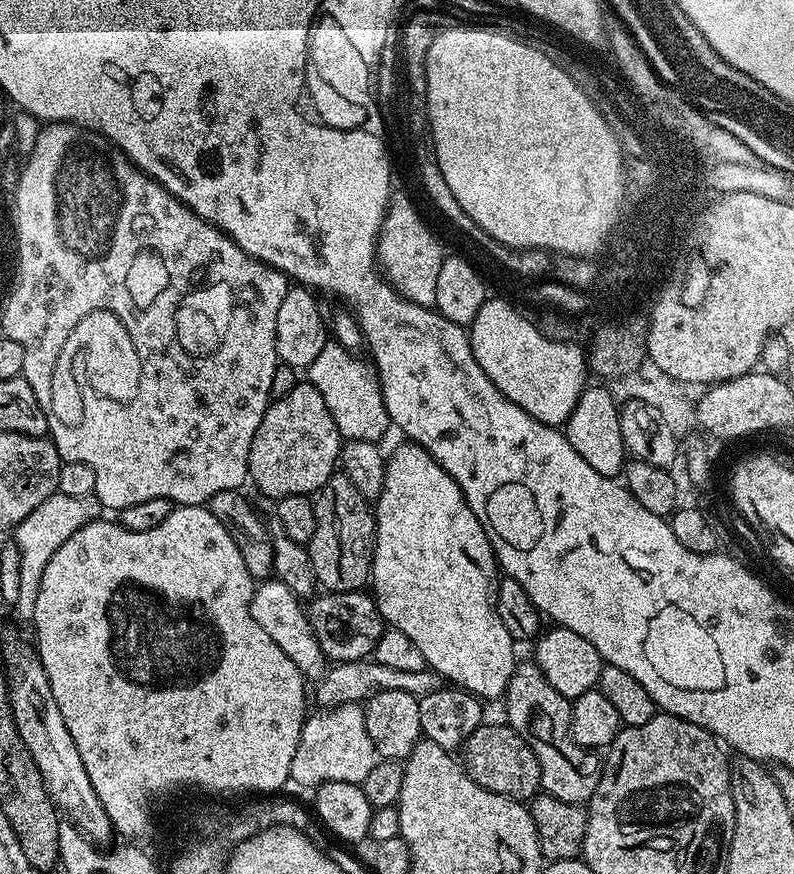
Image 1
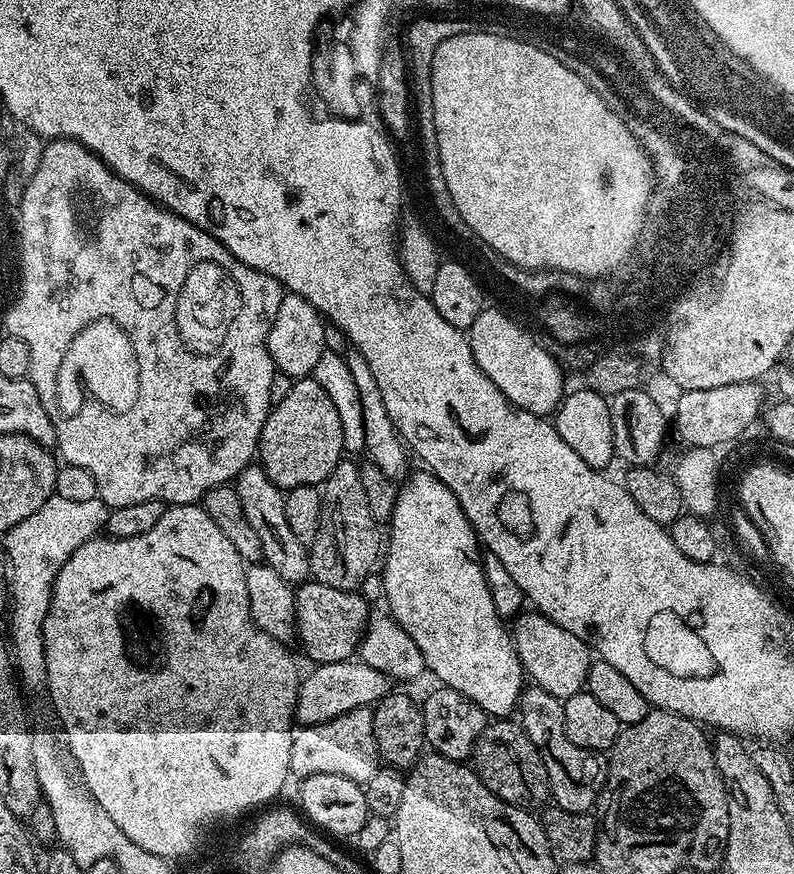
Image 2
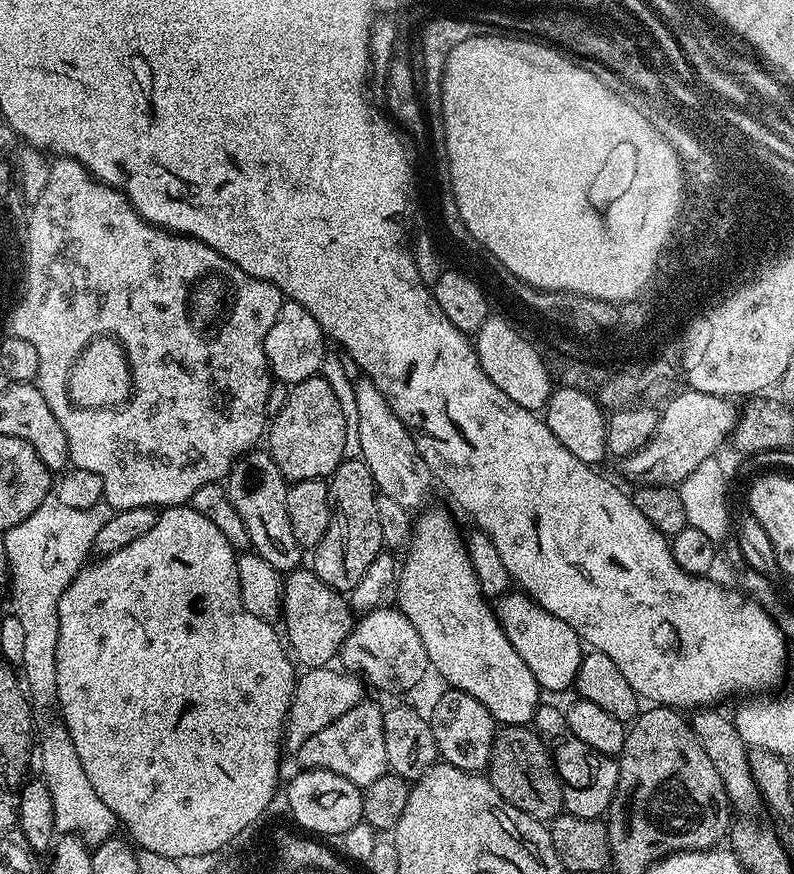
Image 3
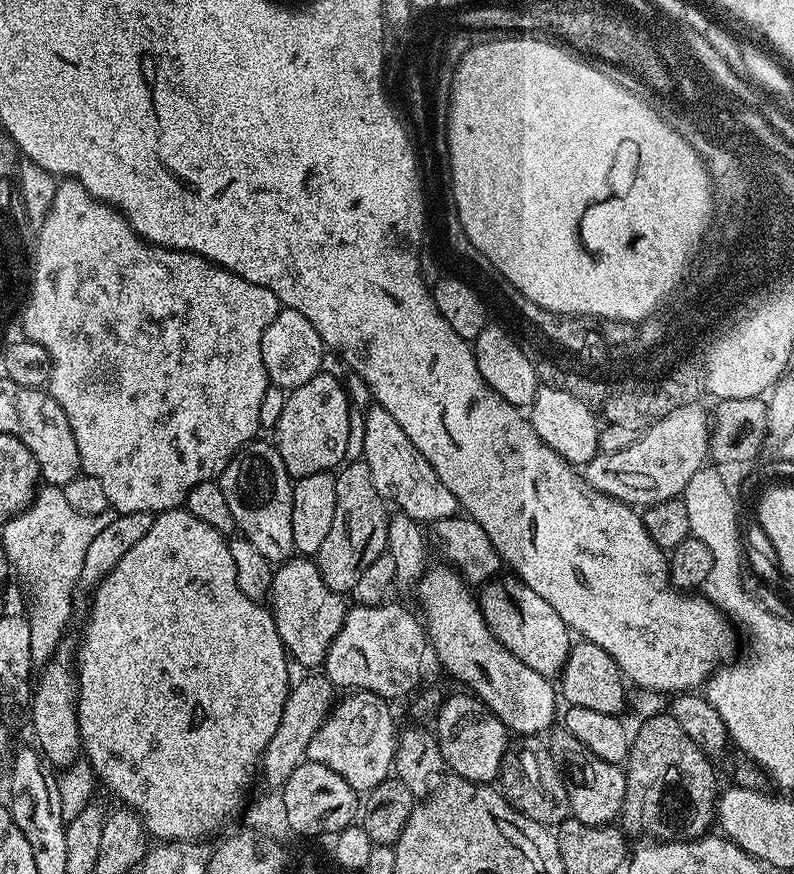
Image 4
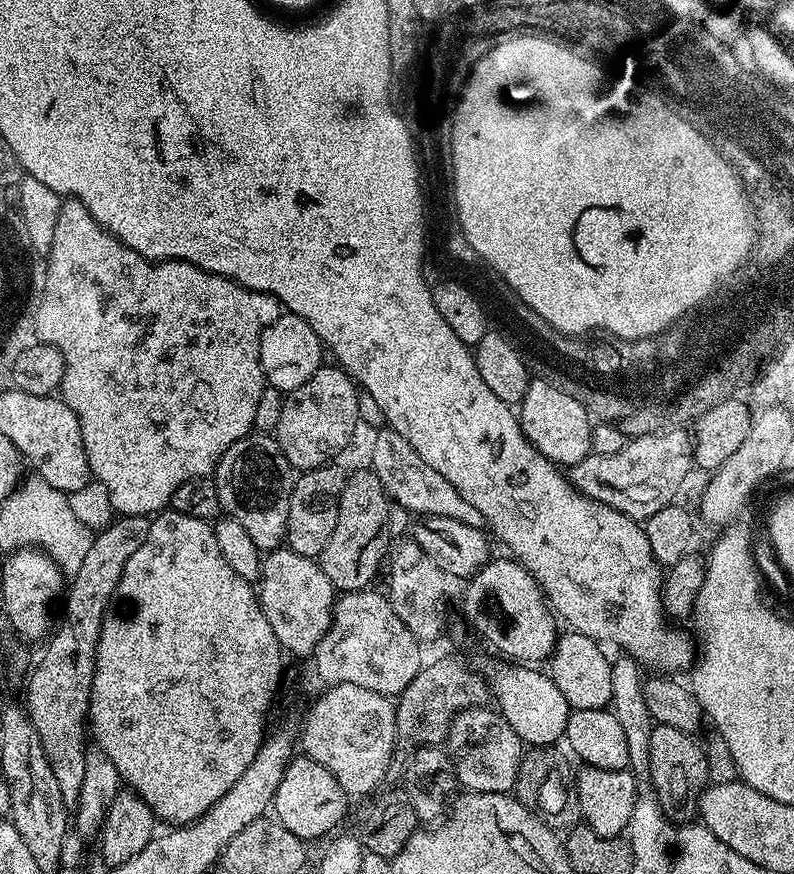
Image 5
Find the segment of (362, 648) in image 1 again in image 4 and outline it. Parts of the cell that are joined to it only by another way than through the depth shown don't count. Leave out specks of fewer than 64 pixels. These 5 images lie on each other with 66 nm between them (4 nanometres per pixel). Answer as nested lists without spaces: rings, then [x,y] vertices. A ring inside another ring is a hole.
[[[293,558],[285,560],[272,573],[270,591],[270,611],[278,626],[287,655],[296,660],[304,670],[321,667],[330,648],[330,642],[342,628],[346,611],[345,597],[326,586],[319,566],[312,558]]]

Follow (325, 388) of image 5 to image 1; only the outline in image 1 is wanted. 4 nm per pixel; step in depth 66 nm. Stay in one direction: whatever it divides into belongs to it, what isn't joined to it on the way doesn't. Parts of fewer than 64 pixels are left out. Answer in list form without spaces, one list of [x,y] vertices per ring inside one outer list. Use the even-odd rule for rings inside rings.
[[[298,382],[290,394],[275,397],[269,403],[266,414],[262,414],[262,422],[258,422],[258,430],[254,430],[254,442],[250,442],[248,475],[251,483],[256,483],[257,490],[269,496],[269,501],[275,502],[287,496],[311,497],[337,471],[341,447],[342,437],[325,399],[313,384]]]

